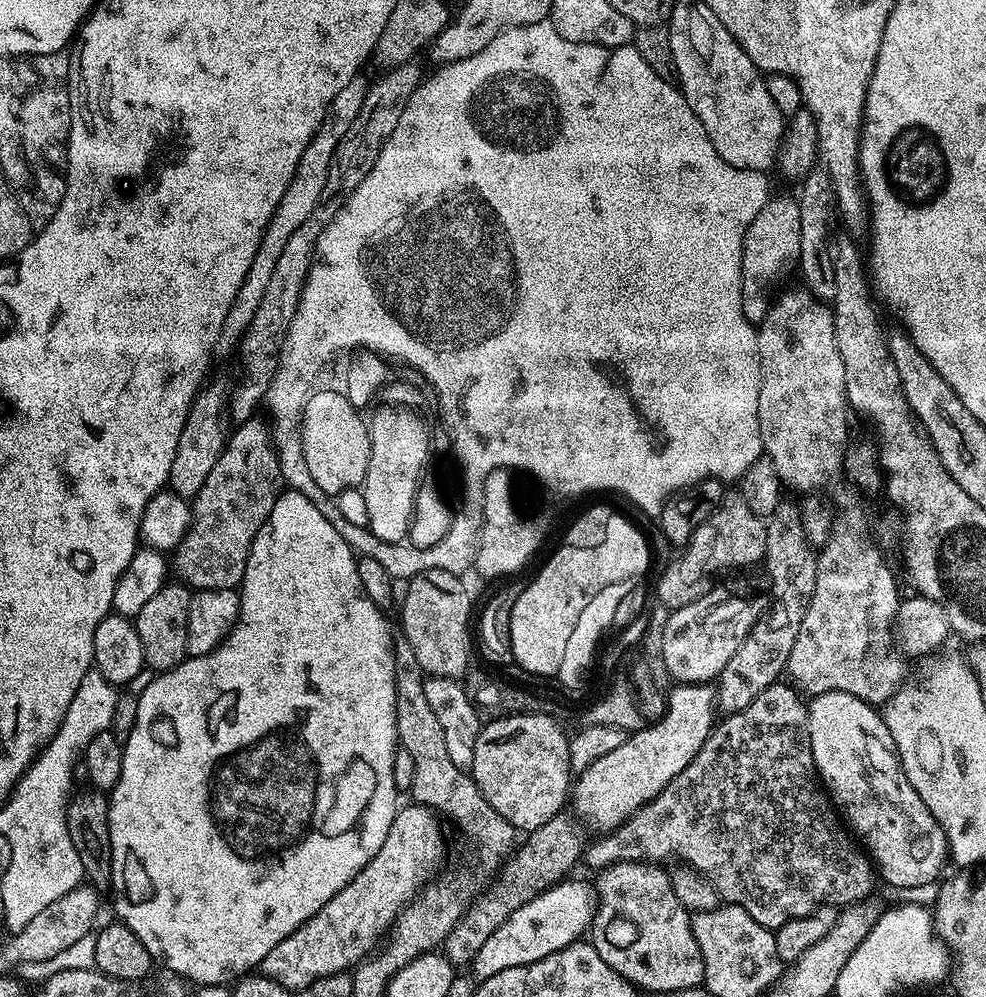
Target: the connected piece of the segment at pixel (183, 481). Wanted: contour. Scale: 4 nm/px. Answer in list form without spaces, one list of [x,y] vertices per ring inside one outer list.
[[[201,391],[192,402],[188,412],[187,424],[183,427],[182,436],[170,466],[168,475],[169,489],[180,497],[195,499],[198,490],[206,482],[206,477],[214,468],[214,463],[224,451],[226,431],[224,432],[224,398],[216,392]]]

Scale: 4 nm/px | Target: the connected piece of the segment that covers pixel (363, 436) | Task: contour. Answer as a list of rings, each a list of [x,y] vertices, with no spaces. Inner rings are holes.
[[[335,387],[313,391],[304,407],[304,417],[300,421],[300,445],[310,470],[310,478],[324,492],[325,497],[334,498],[346,490],[363,485],[366,470],[369,468],[370,440],[365,419],[356,414],[347,397]],[[332,410],[340,416],[332,416]]]

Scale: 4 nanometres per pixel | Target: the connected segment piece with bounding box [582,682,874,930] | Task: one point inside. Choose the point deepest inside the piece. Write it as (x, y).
(749, 812)

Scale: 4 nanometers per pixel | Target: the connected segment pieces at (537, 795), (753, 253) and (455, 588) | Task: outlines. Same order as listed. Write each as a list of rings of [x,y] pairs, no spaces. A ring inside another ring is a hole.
[[[542,712],[504,716],[501,720],[487,721],[474,746],[472,780],[498,815],[524,834],[561,815],[570,800],[574,773],[570,766],[569,737],[556,724],[559,723],[553,717]]]
[[[791,196],[770,198],[758,210],[742,242],[742,312],[753,326],[766,318],[768,306],[777,295],[780,283],[799,265],[801,219],[799,206]]]
[[[430,569],[426,570],[425,573],[420,573],[416,577],[412,578],[411,580],[407,581],[406,588],[408,588],[408,593],[404,596],[404,605],[400,608],[400,624],[404,627],[404,632],[402,632],[403,639],[406,639],[410,642],[410,646],[414,650],[414,658],[418,658],[418,662],[422,666],[422,670],[429,676],[442,676],[446,679],[455,680],[457,678],[462,677],[464,671],[468,668],[468,659],[472,656],[472,640],[474,644],[474,636],[468,633],[468,619],[473,619],[474,616],[474,608],[472,612],[472,600],[468,597],[468,588],[466,585],[463,584],[464,581],[461,579],[459,575],[454,573],[447,572],[446,570],[442,569]]]

